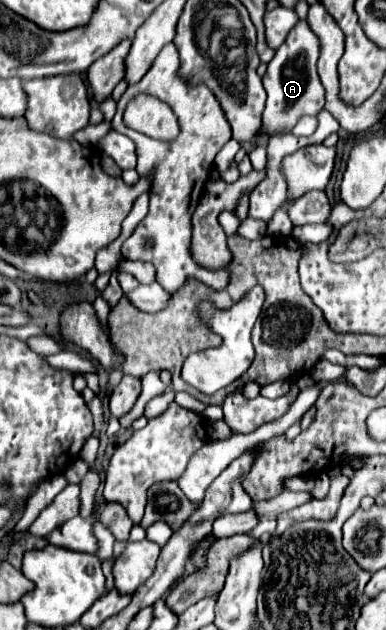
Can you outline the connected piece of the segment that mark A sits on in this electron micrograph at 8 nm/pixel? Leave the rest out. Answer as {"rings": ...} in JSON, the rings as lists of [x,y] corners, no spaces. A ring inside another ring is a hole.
{"rings":[[[299,21],[287,35],[285,43],[277,49],[275,57],[267,65],[263,87],[267,91],[267,105],[263,111],[263,133],[275,133],[281,129],[291,131],[299,117],[317,115],[325,105],[325,89],[317,75],[319,39],[311,33],[307,21]]]}

